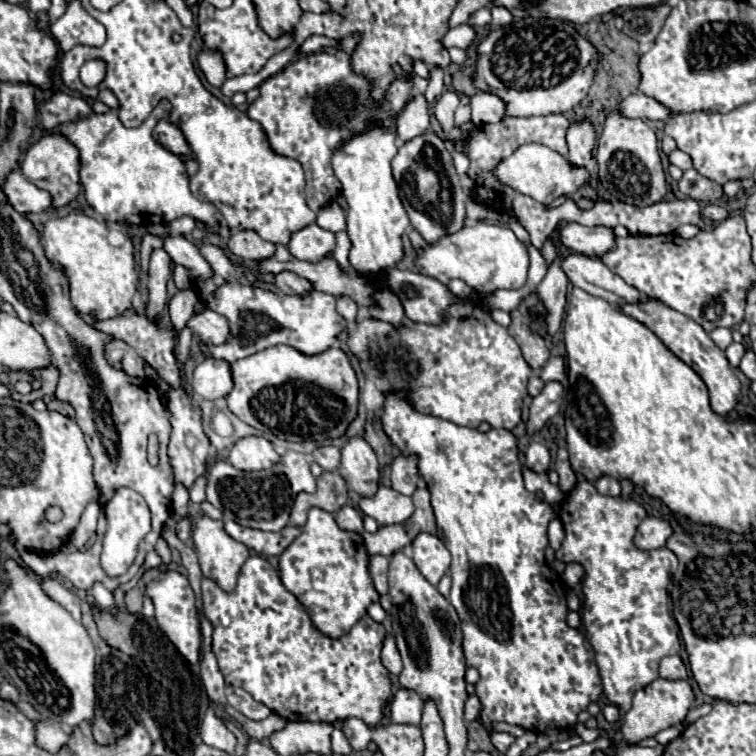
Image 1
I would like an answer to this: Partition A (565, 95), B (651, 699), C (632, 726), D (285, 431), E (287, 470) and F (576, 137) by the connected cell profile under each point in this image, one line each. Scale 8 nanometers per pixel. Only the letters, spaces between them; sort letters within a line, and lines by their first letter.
A
B C
D
E
F

